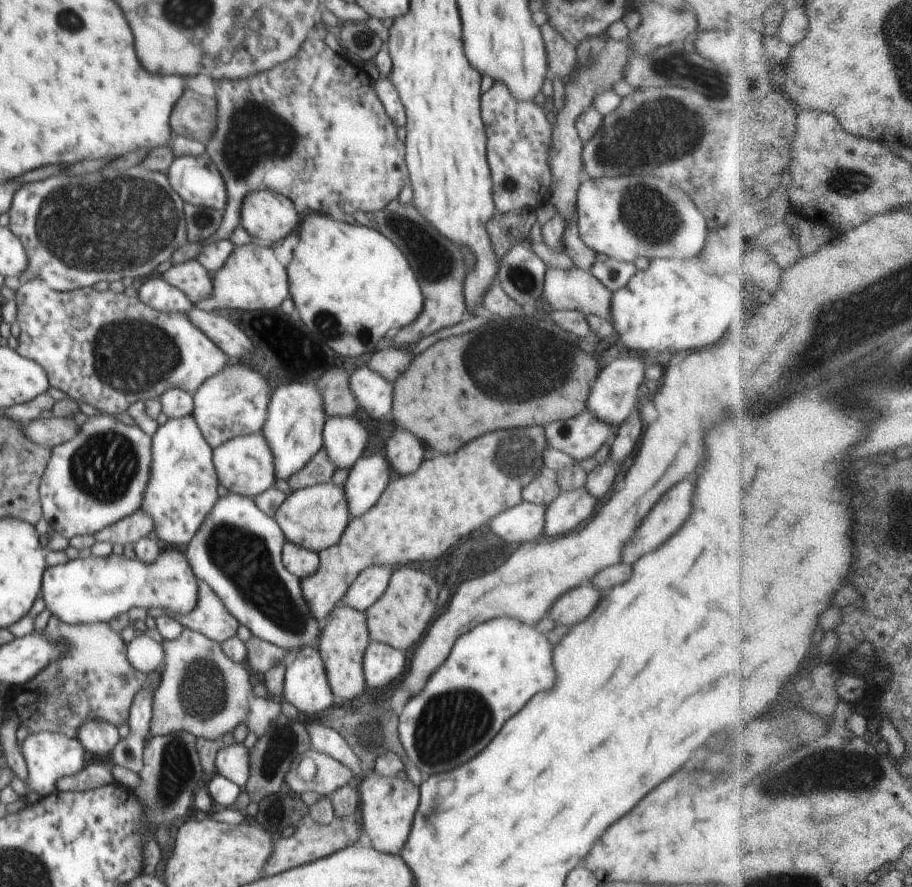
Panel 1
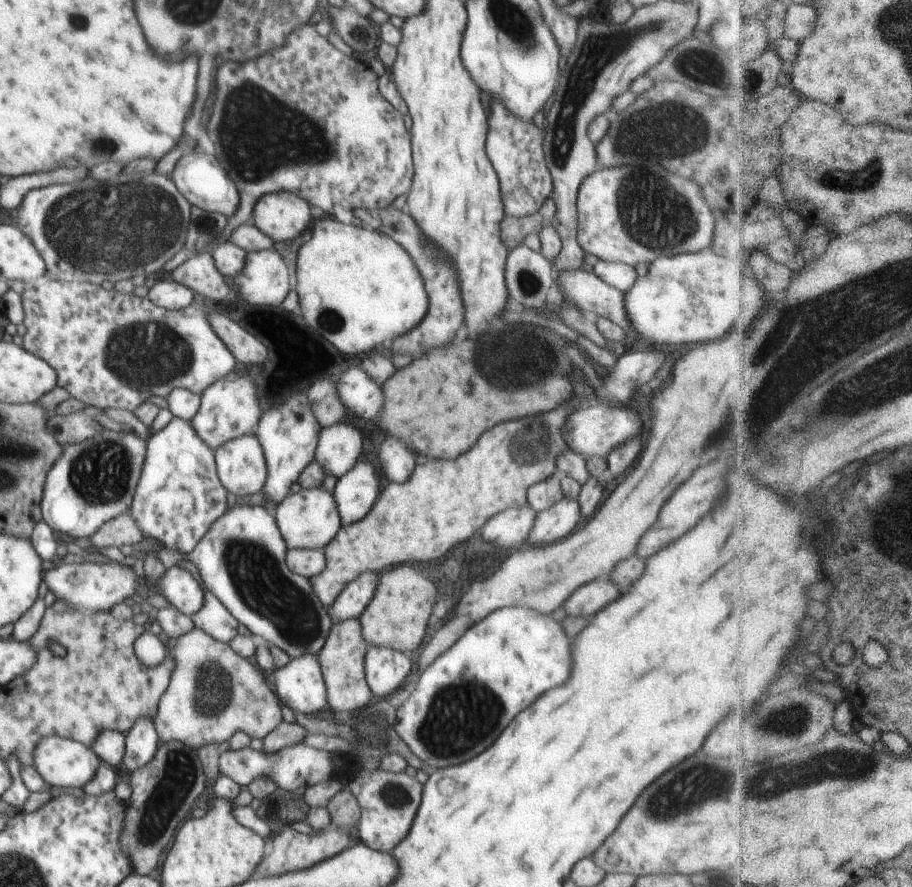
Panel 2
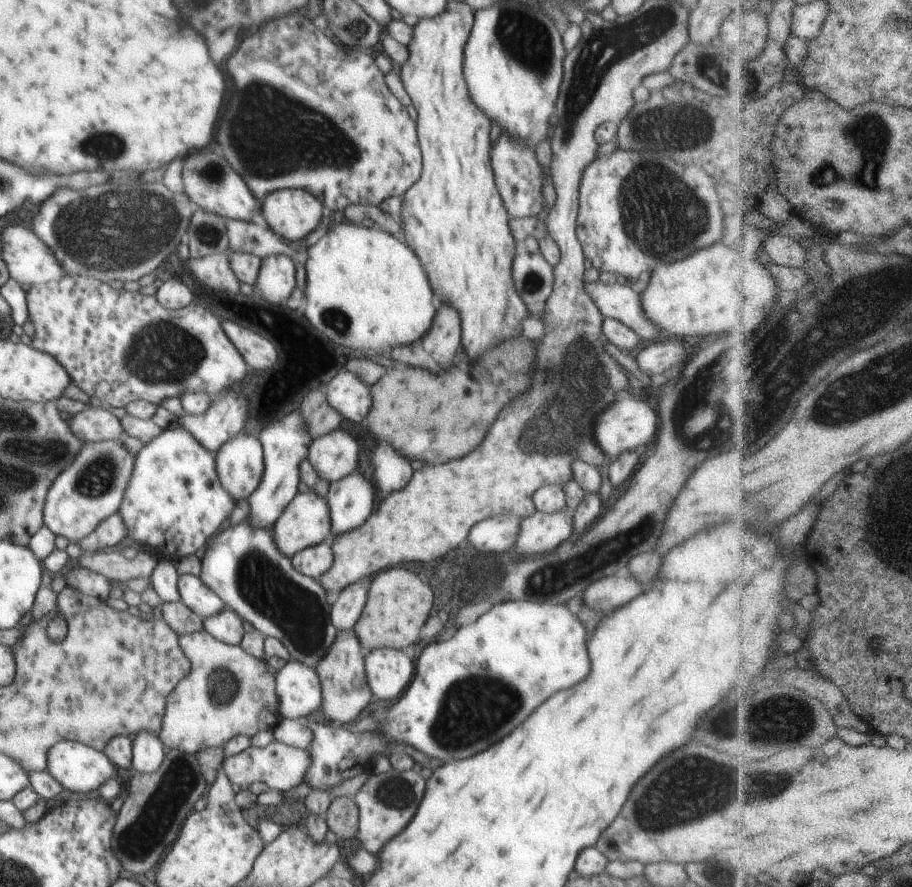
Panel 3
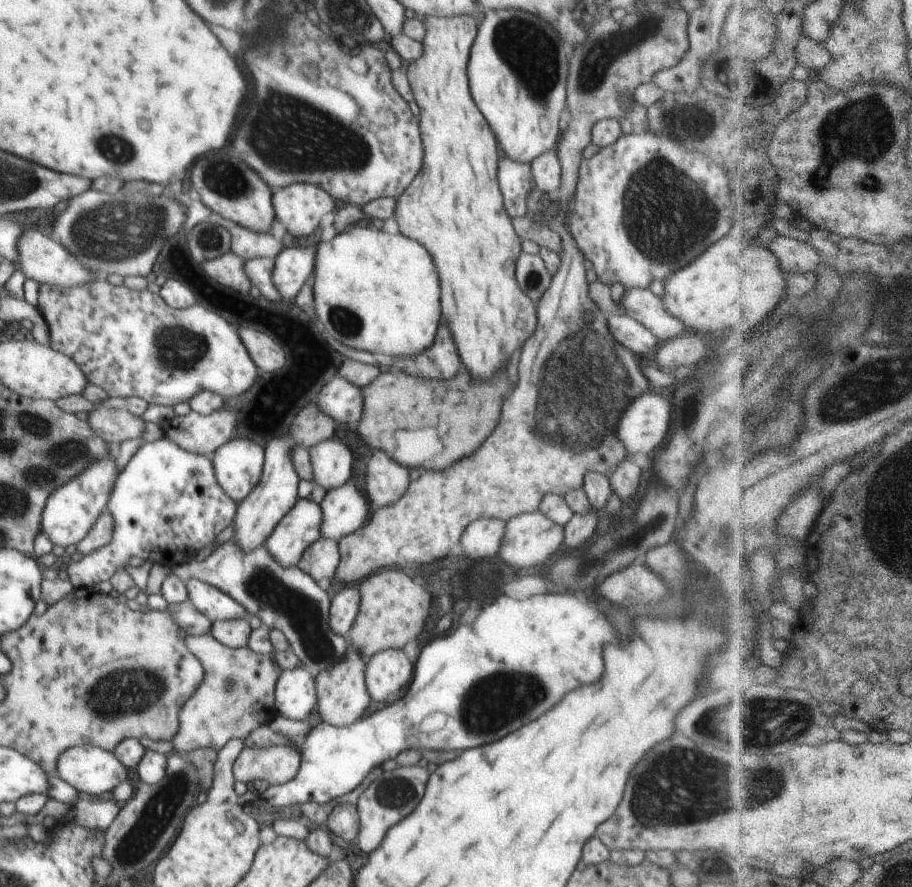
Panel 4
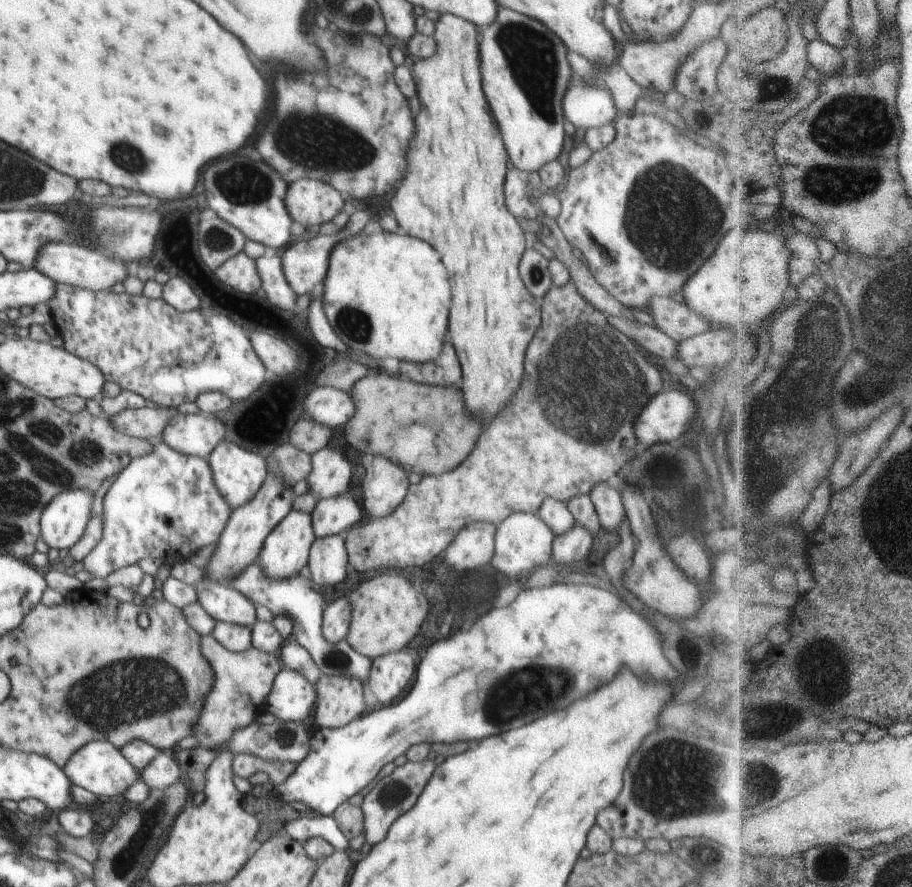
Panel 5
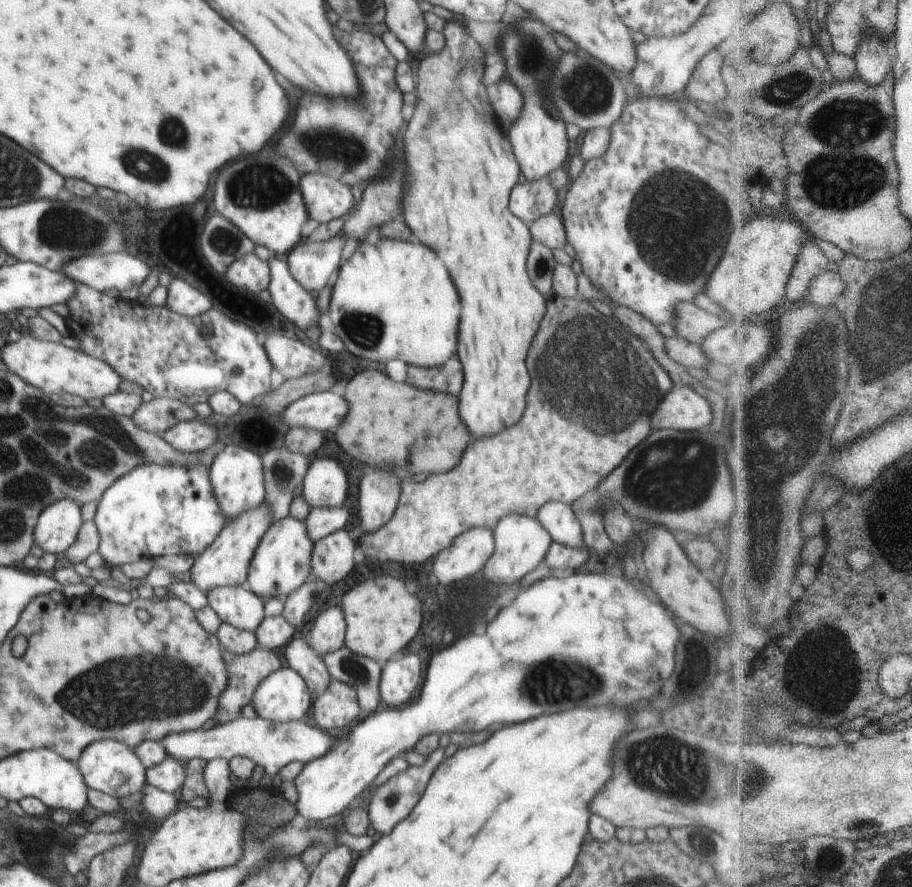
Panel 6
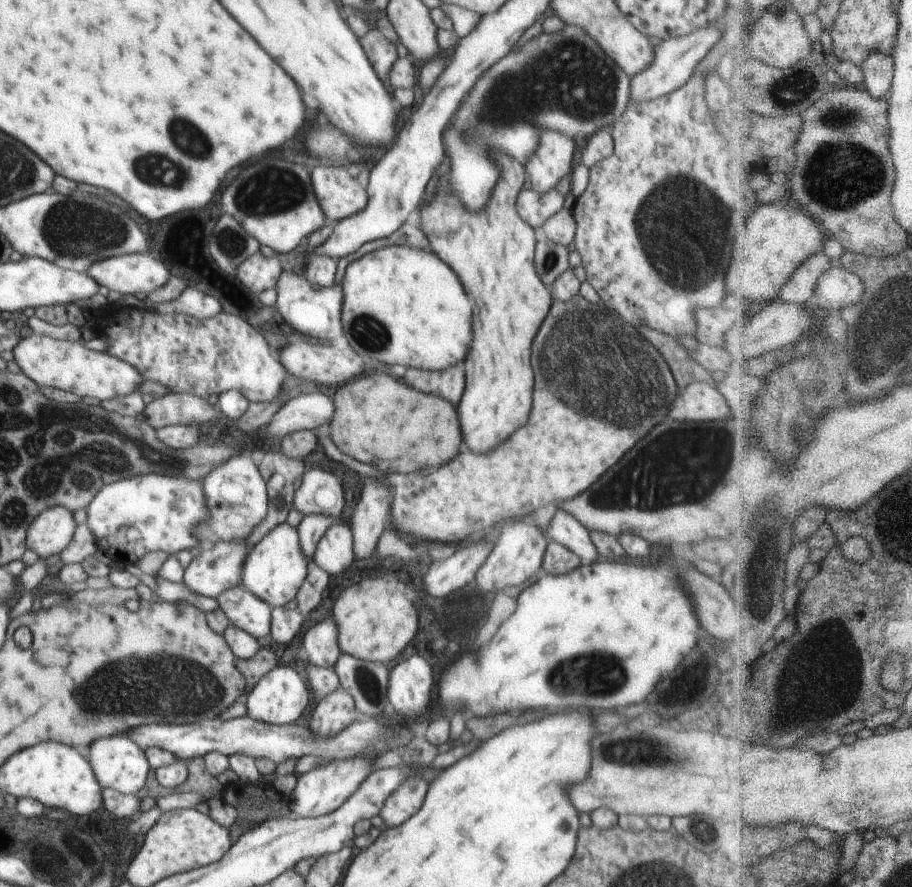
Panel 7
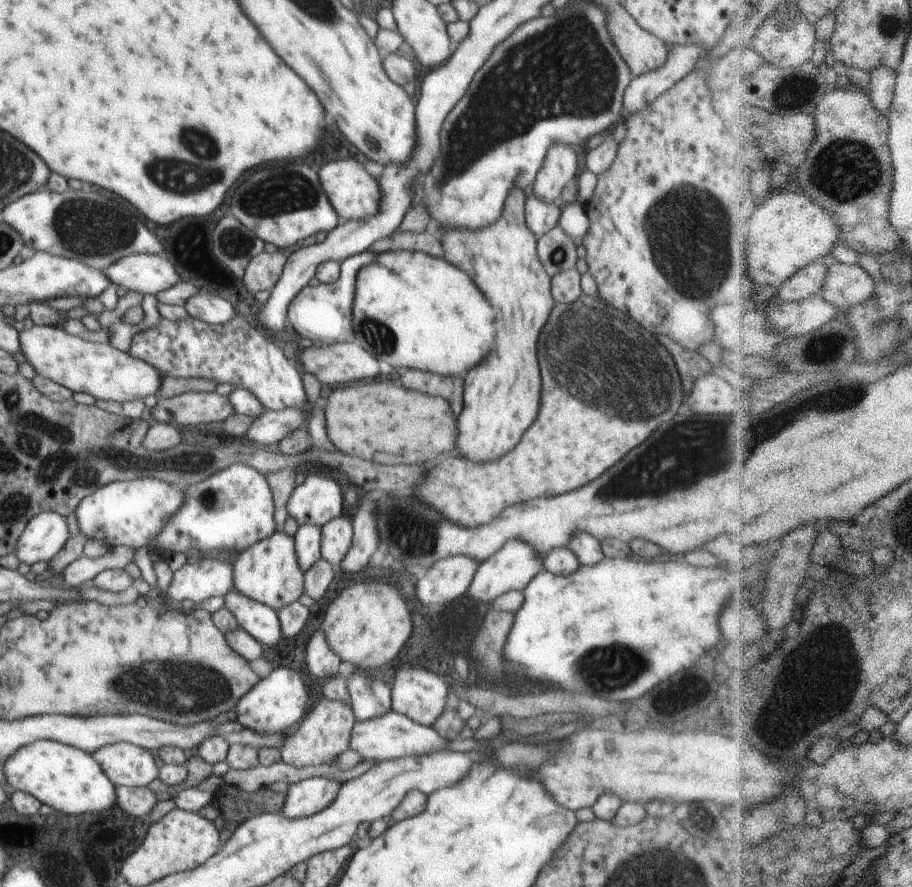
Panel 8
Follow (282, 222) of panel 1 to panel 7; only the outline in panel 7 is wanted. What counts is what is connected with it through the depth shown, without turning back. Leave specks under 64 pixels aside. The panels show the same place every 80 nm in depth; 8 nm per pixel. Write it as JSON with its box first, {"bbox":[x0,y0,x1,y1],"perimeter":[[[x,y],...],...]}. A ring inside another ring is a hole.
{"bbox":[309,165,369,223],"perimeter":[[[312,165],[309,173],[314,196],[328,223],[356,214],[369,202],[367,188],[358,184],[354,169]]]}

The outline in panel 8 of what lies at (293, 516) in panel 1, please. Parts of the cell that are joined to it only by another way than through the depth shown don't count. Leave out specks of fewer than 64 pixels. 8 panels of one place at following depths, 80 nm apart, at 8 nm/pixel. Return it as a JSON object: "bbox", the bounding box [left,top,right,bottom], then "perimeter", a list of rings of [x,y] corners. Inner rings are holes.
{"bbox":[232,532,304,611],"perimeter":[[[274,532],[253,546],[243,550],[232,563],[232,590],[240,592],[256,602],[262,602],[274,611],[292,604],[303,593],[304,576],[298,564],[294,538],[284,532]]]}

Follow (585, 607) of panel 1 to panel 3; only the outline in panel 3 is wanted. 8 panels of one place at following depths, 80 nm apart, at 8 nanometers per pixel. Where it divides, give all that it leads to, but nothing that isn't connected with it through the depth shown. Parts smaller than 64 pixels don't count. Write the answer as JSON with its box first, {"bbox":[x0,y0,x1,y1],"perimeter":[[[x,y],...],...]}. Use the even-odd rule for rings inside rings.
{"bbox":[582,574,640,612],"perimeter":[[[614,574],[590,583],[582,594],[582,604],[598,612],[612,612],[612,608],[620,608],[638,594],[640,588],[636,580]]]}

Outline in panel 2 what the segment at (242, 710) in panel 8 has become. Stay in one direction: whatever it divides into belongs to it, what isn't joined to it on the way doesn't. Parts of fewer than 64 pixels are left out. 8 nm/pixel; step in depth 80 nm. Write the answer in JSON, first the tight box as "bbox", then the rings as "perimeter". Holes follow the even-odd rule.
{"bbox":[275,653,329,715],"perimeter":[[[306,653],[275,672],[276,691],[282,705],[294,712],[316,715],[329,704],[327,688],[316,655]]]}

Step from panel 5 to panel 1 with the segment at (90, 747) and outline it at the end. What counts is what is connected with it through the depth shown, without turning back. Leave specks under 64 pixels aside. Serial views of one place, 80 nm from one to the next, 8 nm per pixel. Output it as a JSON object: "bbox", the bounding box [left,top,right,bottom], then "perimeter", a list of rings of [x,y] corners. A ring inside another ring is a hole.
{"bbox":[20,731,88,797],"perimeter":[[[38,731],[25,733],[20,737],[20,753],[24,757],[28,778],[24,787],[28,792],[36,792],[45,797],[57,790],[57,780],[66,775],[77,775],[88,765],[88,756],[85,748],[74,737],[66,736],[58,731]]]}

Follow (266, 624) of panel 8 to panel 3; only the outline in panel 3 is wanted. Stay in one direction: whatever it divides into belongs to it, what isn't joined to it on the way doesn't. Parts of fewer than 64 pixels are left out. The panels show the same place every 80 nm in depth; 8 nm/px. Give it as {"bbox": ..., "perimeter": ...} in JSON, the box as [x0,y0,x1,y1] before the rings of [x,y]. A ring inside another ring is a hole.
{"bbox":[177,574,226,618],"perimeter":[[[178,574],[177,589],[184,606],[202,618],[214,616],[226,607],[225,602],[200,577],[192,574]]]}

